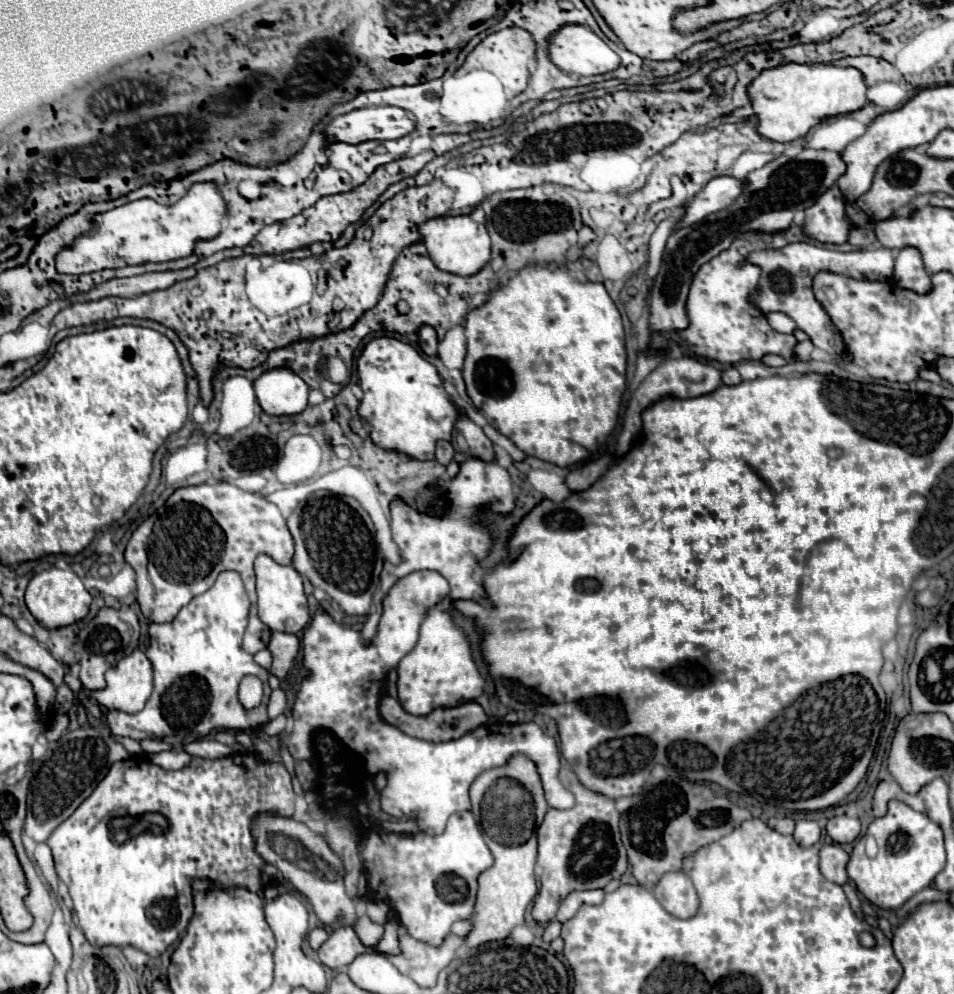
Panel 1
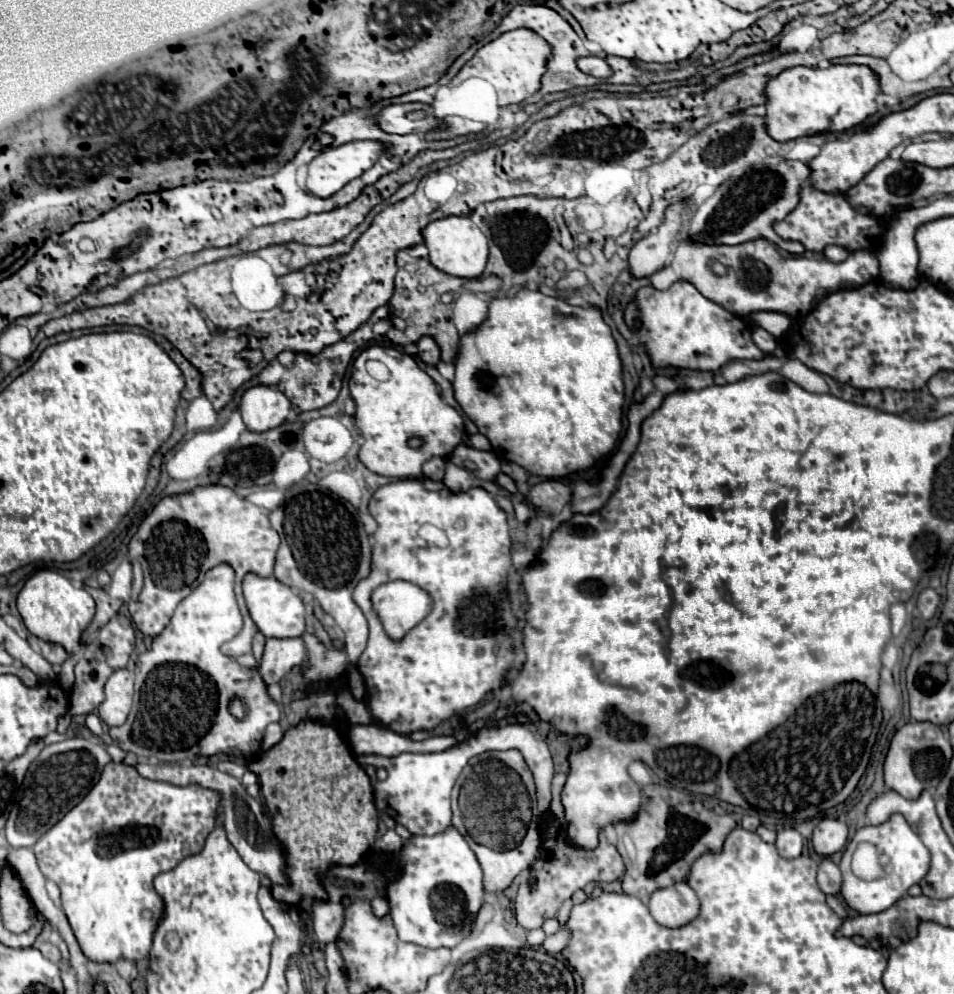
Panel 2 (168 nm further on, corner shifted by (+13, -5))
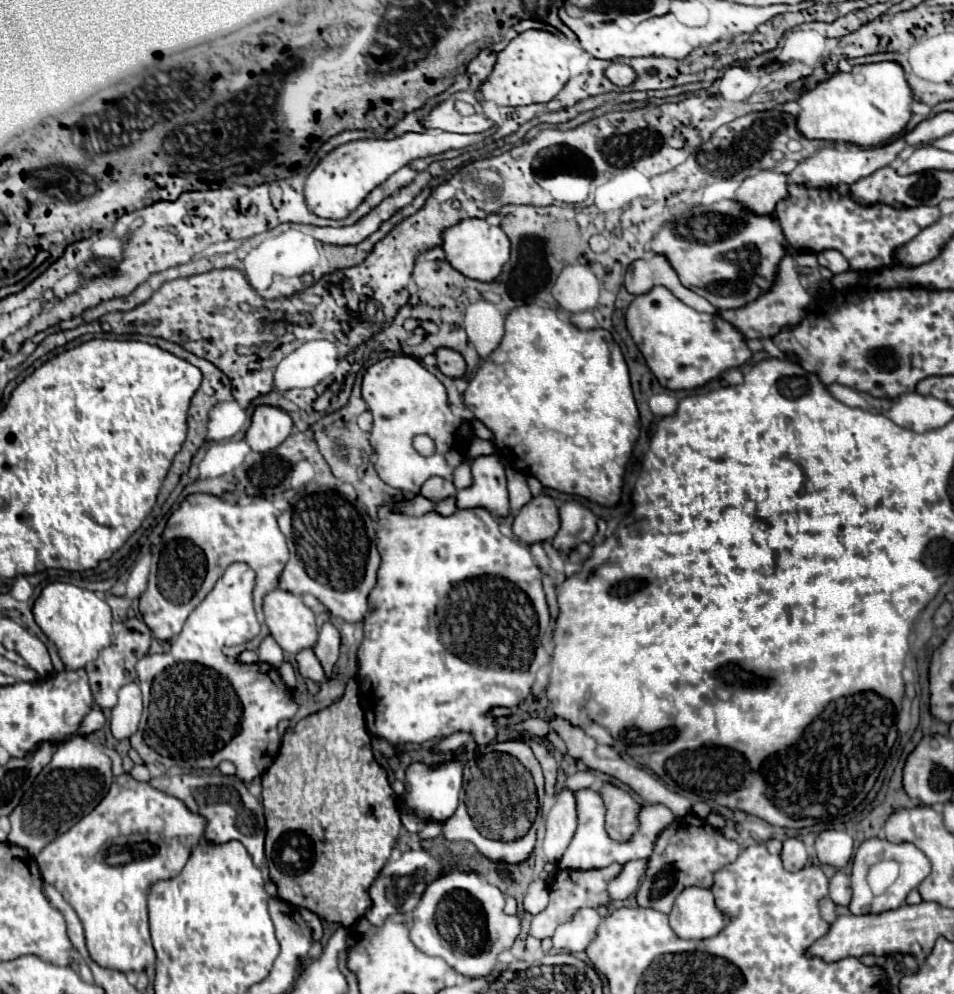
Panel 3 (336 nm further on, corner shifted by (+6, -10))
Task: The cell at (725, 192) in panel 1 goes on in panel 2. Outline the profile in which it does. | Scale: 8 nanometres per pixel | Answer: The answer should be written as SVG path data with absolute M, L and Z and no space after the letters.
M679 201L669 207L663 225L655 235L647 235L637 241L629 251L629 273L635 279L651 277L661 271L671 259L671 245L681 233L681 215L687 209L687 201Z

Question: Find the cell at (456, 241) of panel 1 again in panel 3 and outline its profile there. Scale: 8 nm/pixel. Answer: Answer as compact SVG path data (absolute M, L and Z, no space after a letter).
M470 218L462 220L442 232L442 250L446 252L446 260L452 268L472 280L492 282L502 272L502 266L510 258L510 242L500 226L490 226L486 220Z

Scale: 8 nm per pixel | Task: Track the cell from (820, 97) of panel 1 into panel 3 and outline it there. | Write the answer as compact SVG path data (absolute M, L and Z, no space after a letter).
M878 62L854 66L852 72L836 72L798 98L802 112L796 114L796 130L808 140L842 140L858 146L876 146L902 132L912 116L912 102L914 96L900 64Z

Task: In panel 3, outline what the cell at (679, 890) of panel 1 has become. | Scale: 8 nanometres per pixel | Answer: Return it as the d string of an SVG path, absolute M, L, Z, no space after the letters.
M686 888L676 898L670 914L670 928L680 938L712 938L724 928L724 914L716 910L710 890Z

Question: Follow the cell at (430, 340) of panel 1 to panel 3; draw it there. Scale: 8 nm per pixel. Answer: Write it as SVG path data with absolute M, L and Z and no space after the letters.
M438 348L434 352L434 356L438 360L438 370L442 374L446 374L450 378L456 378L456 376L462 376L464 374L466 362L464 362L464 358L458 352L454 352L450 348Z

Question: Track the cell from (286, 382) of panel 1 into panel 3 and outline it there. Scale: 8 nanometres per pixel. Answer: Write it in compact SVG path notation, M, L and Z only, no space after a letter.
M256 406L250 428L246 430L246 442L256 452L266 452L280 446L292 432L292 418L288 412L276 406Z

